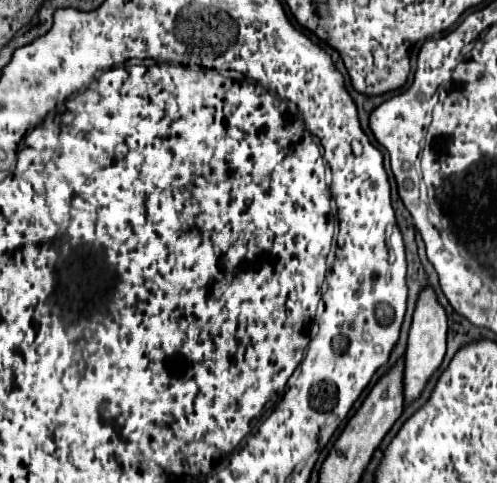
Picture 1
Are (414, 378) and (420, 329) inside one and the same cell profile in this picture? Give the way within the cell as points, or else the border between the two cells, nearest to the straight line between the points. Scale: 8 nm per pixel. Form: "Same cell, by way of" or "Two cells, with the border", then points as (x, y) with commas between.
Same cell, by way of (425, 354)

